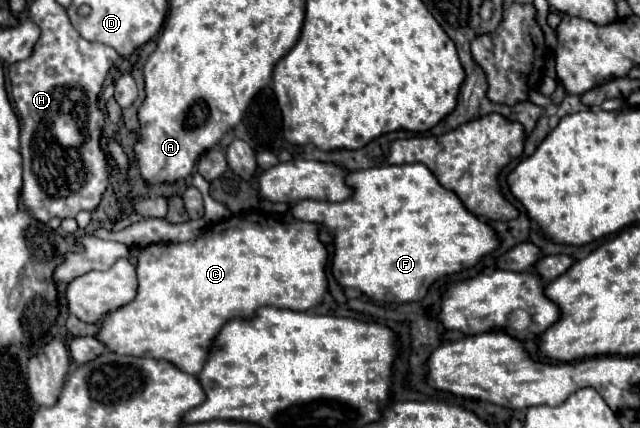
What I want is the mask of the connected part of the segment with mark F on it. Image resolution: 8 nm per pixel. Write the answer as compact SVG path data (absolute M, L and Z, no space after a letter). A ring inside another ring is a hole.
M424 164L378 166L348 174L346 182L352 186L354 196L344 202L328 200L302 200L292 206L292 214L302 222L318 222L334 232L334 258L332 274L344 288L358 288L376 302L416 302L422 300L430 286L450 274L474 268L486 254L500 246L496 230L472 216L460 198L444 188Z

